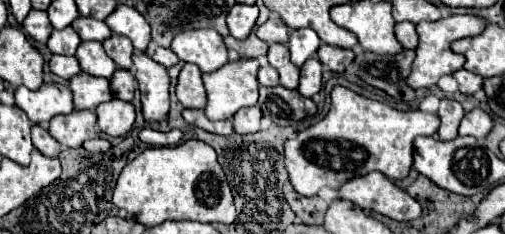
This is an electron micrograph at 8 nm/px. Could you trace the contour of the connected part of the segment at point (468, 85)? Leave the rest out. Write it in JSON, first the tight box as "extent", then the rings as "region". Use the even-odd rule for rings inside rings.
{"extent":[453,70,483,94],"region":[[[457,70],[453,74],[453,78],[457,80],[461,94],[475,94],[483,86],[483,78],[473,74],[473,72],[469,72],[469,70]]]}

